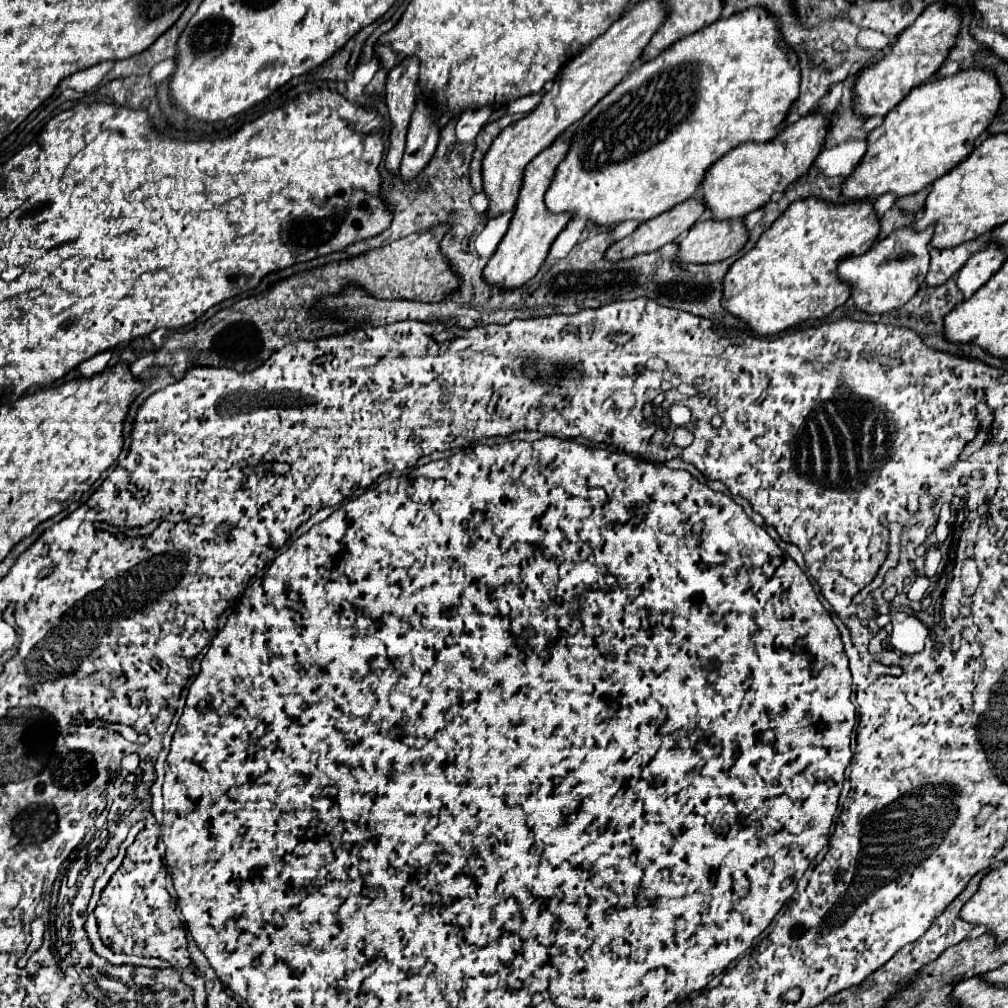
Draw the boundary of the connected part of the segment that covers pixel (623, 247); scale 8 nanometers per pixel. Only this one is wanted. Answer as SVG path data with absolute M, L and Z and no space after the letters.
M690 198L668 212L648 222L642 222L638 230L634 230L630 236L610 246L610 250L606 252L606 260L622 260L632 258L636 254L660 250L664 244L678 240L682 234L686 234L694 226L694 222L702 216L704 210L706 210L704 200Z

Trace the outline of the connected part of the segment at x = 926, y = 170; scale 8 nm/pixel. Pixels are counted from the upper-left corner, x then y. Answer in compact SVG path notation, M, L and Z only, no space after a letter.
M980 68L960 70L952 76L932 78L926 84L916 86L892 112L886 114L884 124L868 134L868 152L858 164L856 172L844 182L842 194L848 200L872 200L886 192L894 192L896 196L908 196L930 186L934 180L938 180L942 174L950 172L954 166L966 160L966 156L970 156L976 138L982 136L996 118L1000 102L1000 82L996 80L994 72Z

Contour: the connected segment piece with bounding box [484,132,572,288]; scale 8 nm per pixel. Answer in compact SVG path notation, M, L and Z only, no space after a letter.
M564 132L562 136L558 136L554 140L554 144L550 148L540 152L528 164L510 228L508 228L506 236L502 238L498 250L494 252L494 256L490 258L490 262L484 268L484 278L492 280L492 284L508 284L508 288L516 288L520 284L526 284L532 276L536 276L536 272L540 270L540 266L544 264L544 260L548 256L552 242L558 238L558 234L570 222L572 216L568 212L552 214L552 212L548 212L548 208L544 204L544 194L550 186L550 180L556 172L556 166L564 160L566 152L570 150L570 140L572 140L572 132Z

